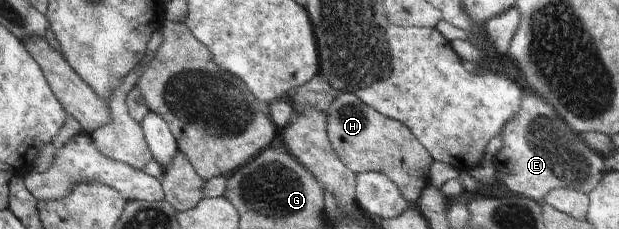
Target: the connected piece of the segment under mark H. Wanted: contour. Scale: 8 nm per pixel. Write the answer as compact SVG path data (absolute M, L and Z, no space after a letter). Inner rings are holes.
M341 92L334 99L326 122L326 132L335 153L353 173L379 172L386 175L397 185L404 198L411 205L416 205L428 184L428 171L434 159L407 127L399 120L381 115L349 92Z

